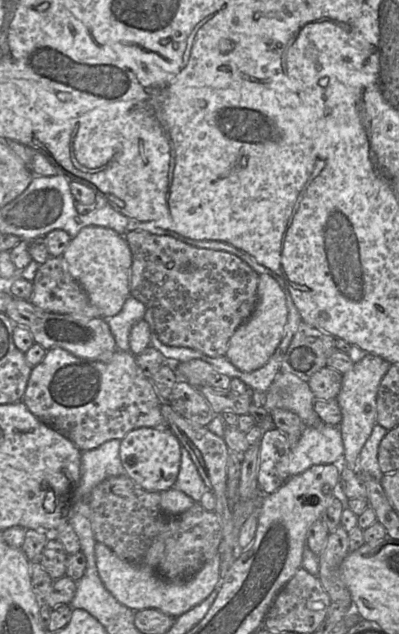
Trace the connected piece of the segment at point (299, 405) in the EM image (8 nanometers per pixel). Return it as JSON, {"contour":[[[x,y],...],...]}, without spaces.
{"contour":[[[279,372],[267,393],[269,412],[280,407],[297,414],[306,426],[318,424],[320,418],[313,408],[316,397],[307,381],[292,373]]]}

